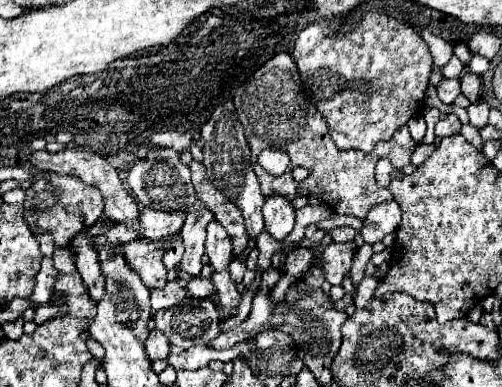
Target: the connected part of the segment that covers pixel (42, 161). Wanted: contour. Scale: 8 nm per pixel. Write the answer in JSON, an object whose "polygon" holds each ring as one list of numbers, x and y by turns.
{"polygon":[[63,150,63,152,31,152,31,164,43,172,57,172,57,174,73,174,73,176,79,176,83,182,87,184,93,184,101,190,103,194,103,200,105,200,105,210,103,210,103,216,105,218,111,218,113,222,127,222,127,224,137,224,137,202,135,198,127,192,125,184,119,180,119,174,117,170,105,160,101,158,99,154,95,152,89,152,89,150]]}

